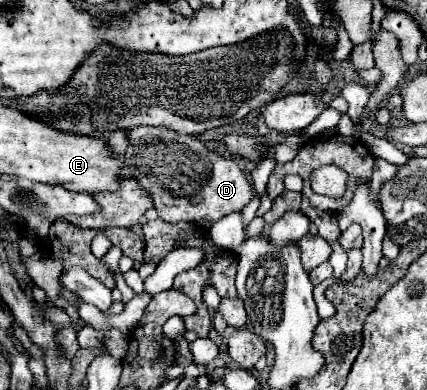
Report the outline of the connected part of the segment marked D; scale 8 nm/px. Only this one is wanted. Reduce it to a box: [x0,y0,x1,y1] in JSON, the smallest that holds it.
[124,126,252,222]

